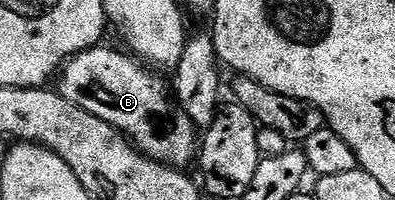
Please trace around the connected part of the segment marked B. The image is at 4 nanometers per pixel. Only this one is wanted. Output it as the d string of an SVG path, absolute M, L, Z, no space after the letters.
M107 46L91 47L68 59L57 79L59 94L93 113L93 117L101 117L101 121L113 125L153 161L166 167L190 168L190 163L192 166L196 162L201 135L189 113L179 106L172 88L168 84L166 87L153 72L146 71L151 69L138 58L122 55Z

